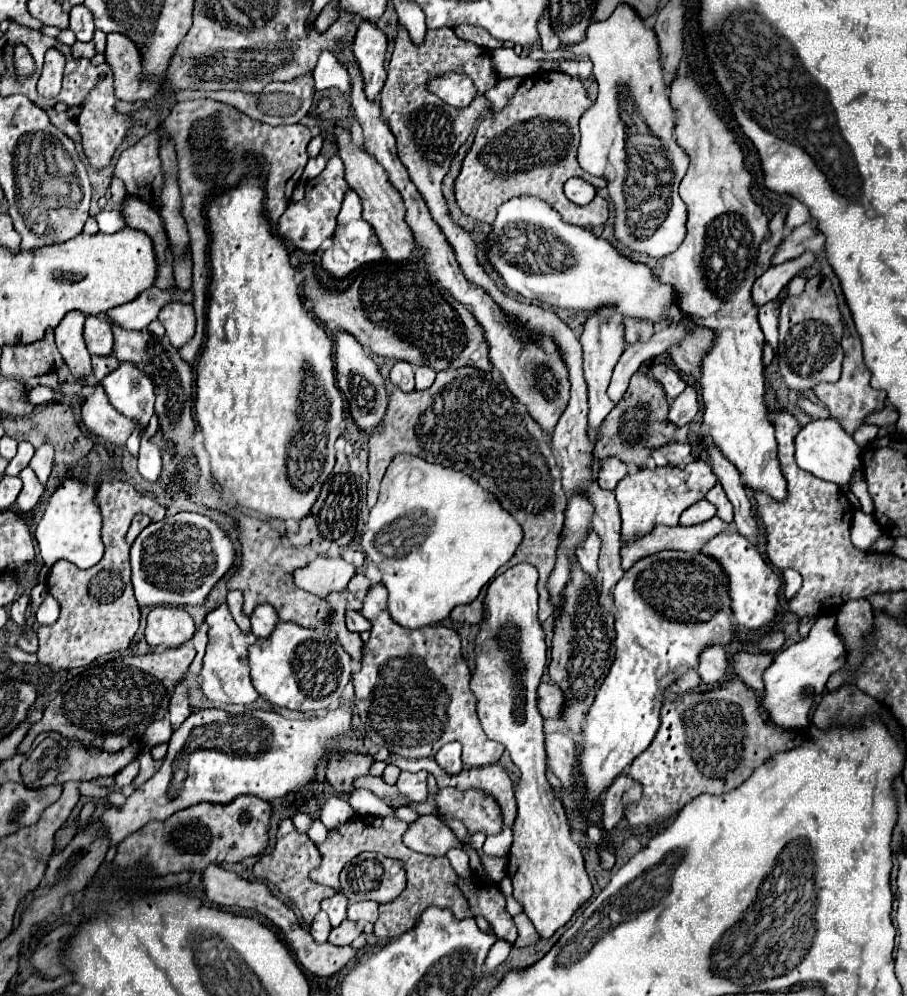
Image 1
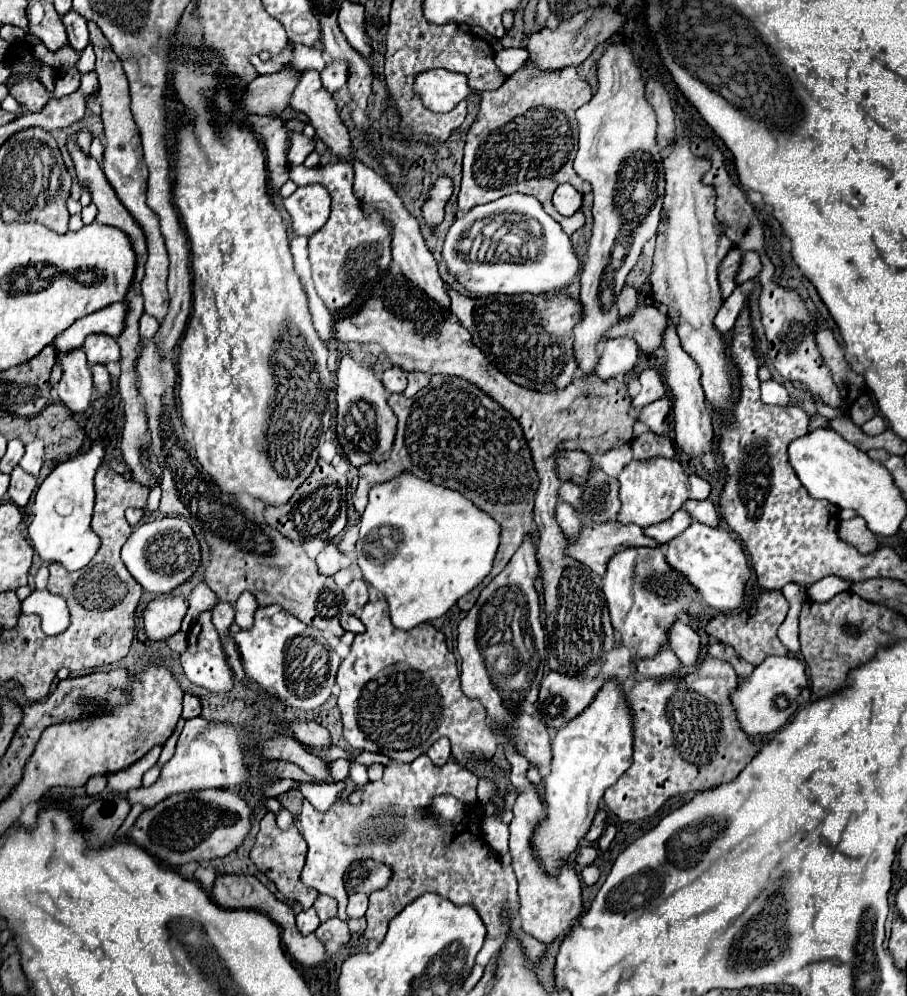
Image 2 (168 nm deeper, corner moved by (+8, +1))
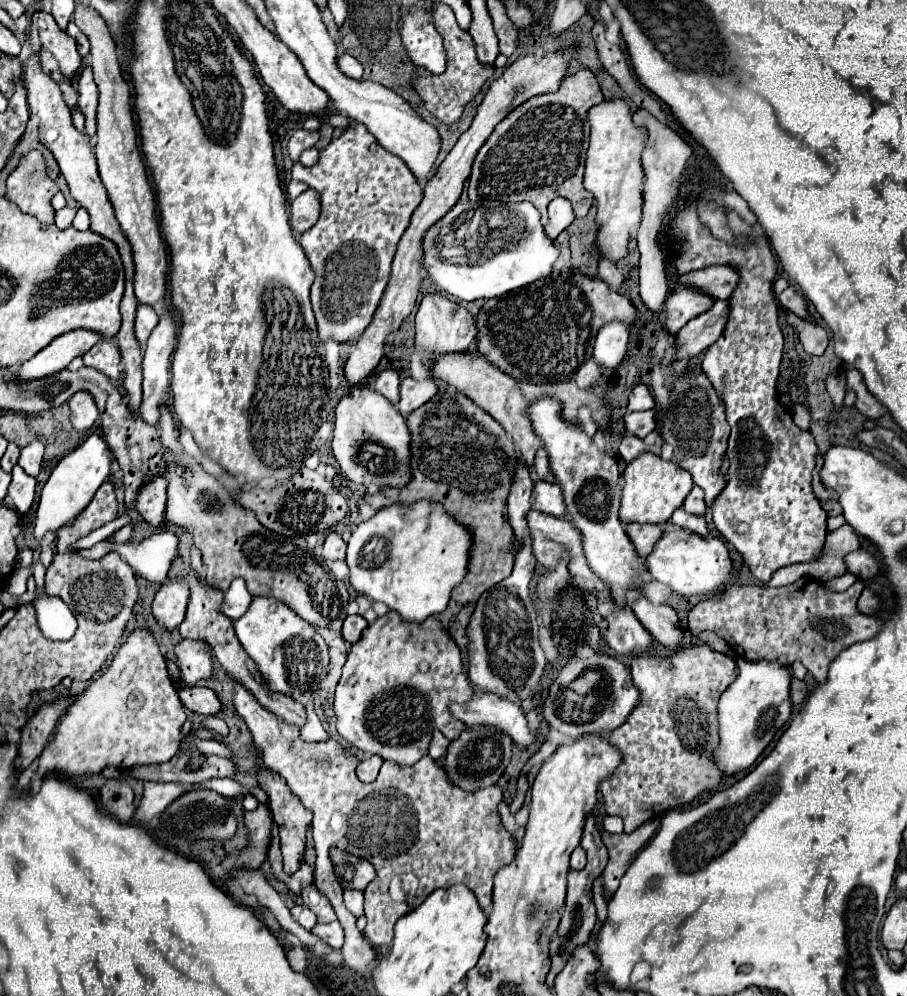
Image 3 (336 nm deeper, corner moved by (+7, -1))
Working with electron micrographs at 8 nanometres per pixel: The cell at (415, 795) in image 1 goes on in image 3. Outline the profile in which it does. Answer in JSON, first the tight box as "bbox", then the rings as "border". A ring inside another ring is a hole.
{"bbox":[234,680,516,978],"border":[[[234,680],[234,708],[236,708],[236,712],[242,716],[242,720],[248,724],[248,728],[250,728],[250,732],[252,732],[252,736],[254,736],[254,744],[262,750],[262,754],[264,754],[264,764],[266,764],[268,768],[280,772],[280,776],[286,778],[286,782],[288,782],[288,786],[292,788],[292,792],[294,792],[294,794],[304,802],[304,806],[310,808],[312,814],[314,814],[314,820],[312,820],[312,836],[314,836],[314,846],[316,846],[316,854],[318,854],[318,858],[316,858],[314,886],[330,900],[330,904],[332,904],[332,908],[334,908],[334,912],[336,912],[336,916],[338,916],[338,922],[342,924],[342,928],[344,928],[344,932],[346,932],[346,940],[344,940],[344,946],[342,946],[342,956],[344,956],[344,964],[346,964],[350,970],[354,970],[356,974],[368,978],[368,976],[370,976],[368,966],[376,960],[376,950],[374,950],[374,948],[388,946],[388,944],[392,942],[392,938],[394,938],[394,924],[396,924],[396,920],[402,918],[402,916],[406,916],[406,914],[408,914],[410,910],[414,910],[416,906],[420,906],[420,904],[424,902],[424,898],[426,898],[428,894],[432,894],[436,888],[446,888],[446,886],[452,886],[452,884],[466,884],[466,886],[476,894],[478,904],[482,906],[482,910],[484,910],[484,912],[490,910],[490,906],[492,906],[492,880],[494,880],[494,874],[498,872],[500,866],[508,864],[508,862],[514,858],[514,852],[516,852],[516,838],[502,826],[500,812],[498,812],[500,802],[504,800],[504,792],[502,792],[500,786],[490,786],[490,788],[484,788],[484,790],[480,790],[480,792],[464,792],[464,790],[460,792],[460,788],[456,788],[454,784],[448,782],[444,770],[442,770],[430,756],[422,756],[420,762],[414,764],[414,766],[400,766],[400,764],[396,764],[396,762],[384,762],[382,768],[380,768],[378,778],[376,778],[374,782],[370,782],[370,784],[364,784],[364,782],[360,782],[360,780],[356,778],[356,774],[354,774],[354,768],[356,768],[356,764],[358,764],[358,758],[356,758],[348,748],[344,748],[344,746],[342,746],[340,742],[336,742],[334,738],[328,738],[326,742],[304,742],[304,740],[300,738],[300,728],[296,728],[294,724],[284,724],[284,720],[280,720],[280,716],[272,716],[272,712],[268,712],[264,706],[260,706],[258,700],[256,700],[244,686],[236,684],[236,680]],[[332,846],[338,846],[338,848],[342,848],[344,852],[350,852],[350,854],[354,854],[354,856],[358,856],[358,858],[364,858],[364,860],[368,860],[368,862],[376,868],[376,878],[368,884],[368,888],[364,891],[364,915],[368,918],[366,936],[368,936],[368,942],[370,942],[370,944],[366,942],[366,936],[364,936],[362,932],[358,932],[358,928],[356,928],[356,918],[346,910],[346,906],[344,906],[344,902],[342,902],[342,886],[338,884],[336,874],[334,874],[334,868],[332,868],[332,862],[330,862],[330,858],[328,858],[328,850],[330,850]]]}

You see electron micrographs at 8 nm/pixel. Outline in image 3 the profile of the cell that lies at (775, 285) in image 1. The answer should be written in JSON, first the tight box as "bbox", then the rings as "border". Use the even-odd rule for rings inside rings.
{"bbox":[674,300,728,360],"border":[[[714,300],[712,308],[696,318],[692,318],[674,340],[676,354],[674,360],[688,360],[704,352],[722,334],[728,318],[728,300]]]}

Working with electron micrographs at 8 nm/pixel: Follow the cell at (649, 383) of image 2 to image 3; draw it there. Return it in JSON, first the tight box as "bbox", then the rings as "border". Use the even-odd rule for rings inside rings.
{"bbox":[626,384,654,412],"border":[[[644,384],[634,386],[634,390],[630,392],[628,398],[628,406],[626,412],[636,412],[636,410],[652,410],[654,408],[654,398],[650,394],[650,390]]]}

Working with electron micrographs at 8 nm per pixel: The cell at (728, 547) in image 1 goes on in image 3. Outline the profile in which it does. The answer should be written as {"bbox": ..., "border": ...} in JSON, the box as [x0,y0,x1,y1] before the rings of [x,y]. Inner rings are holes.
{"bbox":[646,526,732,596],"border":[[[670,526],[664,532],[664,536],[660,536],[660,540],[656,542],[656,548],[646,558],[646,566],[654,580],[664,582],[680,596],[712,596],[720,592],[724,584],[732,582],[732,562],[730,562],[726,544],[720,538],[702,538],[702,536],[696,536],[694,532],[686,532],[684,528],[676,528],[676,526]]]}

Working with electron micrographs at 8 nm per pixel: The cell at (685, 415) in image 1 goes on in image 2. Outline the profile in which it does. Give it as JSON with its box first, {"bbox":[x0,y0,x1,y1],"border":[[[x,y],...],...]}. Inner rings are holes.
{"bbox":[639,396,671,434],"border":[[[665,396],[647,404],[641,410],[639,420],[645,426],[649,426],[649,430],[655,434],[669,434],[669,414],[671,414],[671,398]]]}

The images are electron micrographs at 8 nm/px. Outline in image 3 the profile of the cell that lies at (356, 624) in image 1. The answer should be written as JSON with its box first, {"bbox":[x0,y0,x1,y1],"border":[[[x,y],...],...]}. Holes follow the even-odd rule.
{"bbox":[342,616,368,644],"border":[[[348,616],[344,620],[344,626],[342,626],[342,636],[346,642],[354,644],[360,640],[360,634],[362,630],[368,626],[368,622],[362,618],[362,616]]]}

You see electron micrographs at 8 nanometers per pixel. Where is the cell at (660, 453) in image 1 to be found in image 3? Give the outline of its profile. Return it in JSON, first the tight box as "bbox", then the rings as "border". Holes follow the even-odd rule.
{"bbox":[620,436,660,462],"border":[[[624,436],[622,438],[622,442],[620,442],[620,458],[624,460],[624,462],[632,462],[636,456],[640,456],[642,452],[652,452],[652,454],[660,454],[660,446],[648,446],[648,444],[644,444],[640,438],[636,438],[636,436]]]}

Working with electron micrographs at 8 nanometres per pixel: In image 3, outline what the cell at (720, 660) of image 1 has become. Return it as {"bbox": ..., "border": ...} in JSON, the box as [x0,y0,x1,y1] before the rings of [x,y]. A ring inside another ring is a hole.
{"bbox":[630,596,682,650],"border":[[[638,596],[630,608],[634,610],[640,624],[654,636],[662,646],[676,650],[682,646],[682,630],[678,626],[676,610],[666,604],[652,604],[648,598]]]}

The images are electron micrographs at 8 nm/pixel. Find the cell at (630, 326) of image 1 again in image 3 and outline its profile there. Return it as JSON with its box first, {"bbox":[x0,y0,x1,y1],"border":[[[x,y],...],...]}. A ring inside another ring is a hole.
{"bbox":[598,260,624,290],"border":[[[600,260],[598,262],[598,278],[602,278],[612,290],[618,290],[624,276],[618,272],[616,264],[612,264],[610,260]]]}

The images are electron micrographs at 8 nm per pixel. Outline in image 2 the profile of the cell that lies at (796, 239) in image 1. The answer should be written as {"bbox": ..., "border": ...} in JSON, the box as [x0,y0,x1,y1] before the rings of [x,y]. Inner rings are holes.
{"bbox":[737,252,761,284],"border":[[[747,252],[743,254],[743,266],[739,268],[739,274],[737,274],[737,282],[743,284],[755,276],[761,274],[761,256],[755,254],[755,252]]]}

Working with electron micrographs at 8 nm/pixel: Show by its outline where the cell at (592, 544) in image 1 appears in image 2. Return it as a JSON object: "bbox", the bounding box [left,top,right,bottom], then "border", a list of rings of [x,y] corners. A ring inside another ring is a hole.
{"bbox":[555,502,583,542],"border":[[[559,502],[555,516],[557,516],[557,522],[559,522],[559,526],[563,528],[565,536],[569,538],[569,542],[577,542],[577,538],[579,538],[579,528],[583,526],[579,514],[577,514],[575,510],[571,510],[569,504]]]}

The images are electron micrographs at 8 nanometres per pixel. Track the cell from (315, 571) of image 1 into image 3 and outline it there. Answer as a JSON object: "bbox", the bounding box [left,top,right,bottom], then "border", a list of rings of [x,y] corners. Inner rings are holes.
{"bbox":[322,532,346,560],"border":[[[330,532],[324,540],[322,548],[322,558],[324,560],[344,560],[346,558],[346,542],[338,532]]]}

